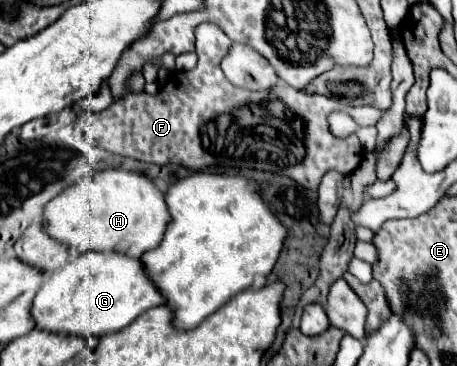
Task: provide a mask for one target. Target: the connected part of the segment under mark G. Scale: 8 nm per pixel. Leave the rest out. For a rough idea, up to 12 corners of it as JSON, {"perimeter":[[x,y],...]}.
{"perimeter":[[86,251],[32,301],[40,331],[100,337],[164,299],[140,259]]}

